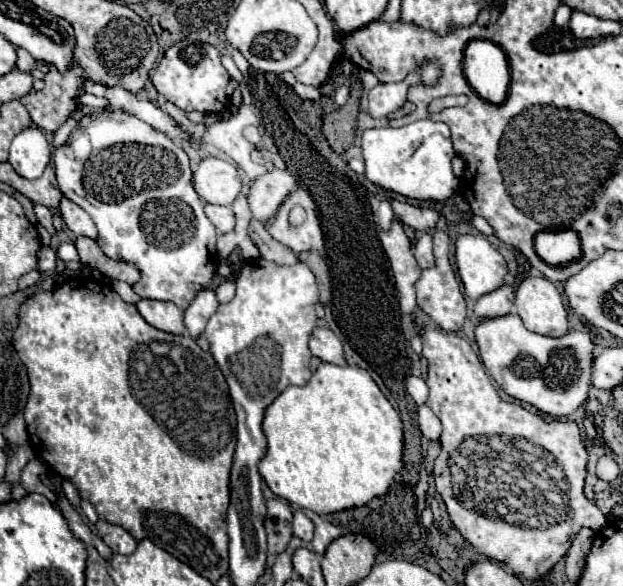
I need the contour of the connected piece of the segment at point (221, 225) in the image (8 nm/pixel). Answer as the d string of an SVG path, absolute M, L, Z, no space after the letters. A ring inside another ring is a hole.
M205 204L205 214L209 216L209 220L215 224L215 228L219 232L231 232L235 226L235 214L229 206L213 206L213 204Z

